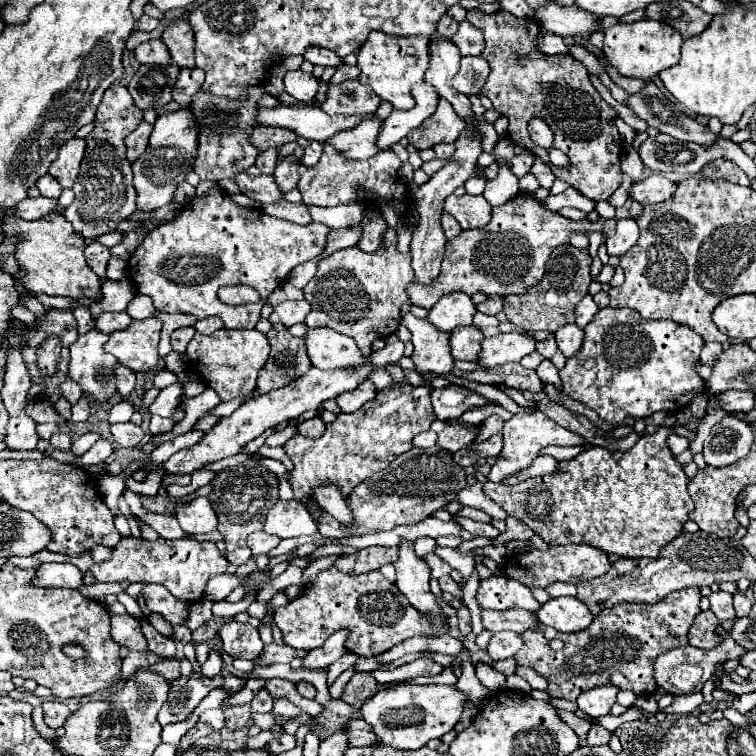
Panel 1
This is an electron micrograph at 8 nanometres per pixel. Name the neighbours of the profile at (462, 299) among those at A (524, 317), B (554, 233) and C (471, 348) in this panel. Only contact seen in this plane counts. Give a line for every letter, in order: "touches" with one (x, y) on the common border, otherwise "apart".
A: apart
B: touches (449, 293)
C: touches (460, 326)

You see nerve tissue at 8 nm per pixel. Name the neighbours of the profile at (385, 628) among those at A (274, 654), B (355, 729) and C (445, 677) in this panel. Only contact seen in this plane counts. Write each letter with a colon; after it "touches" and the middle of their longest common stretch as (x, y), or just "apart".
A: touches (296, 648)
B: apart
C: apart

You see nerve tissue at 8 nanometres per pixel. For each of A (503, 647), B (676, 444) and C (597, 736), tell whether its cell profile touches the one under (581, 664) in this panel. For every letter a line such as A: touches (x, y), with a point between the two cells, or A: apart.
A: touches (522, 645)
B: apart
C: apart

